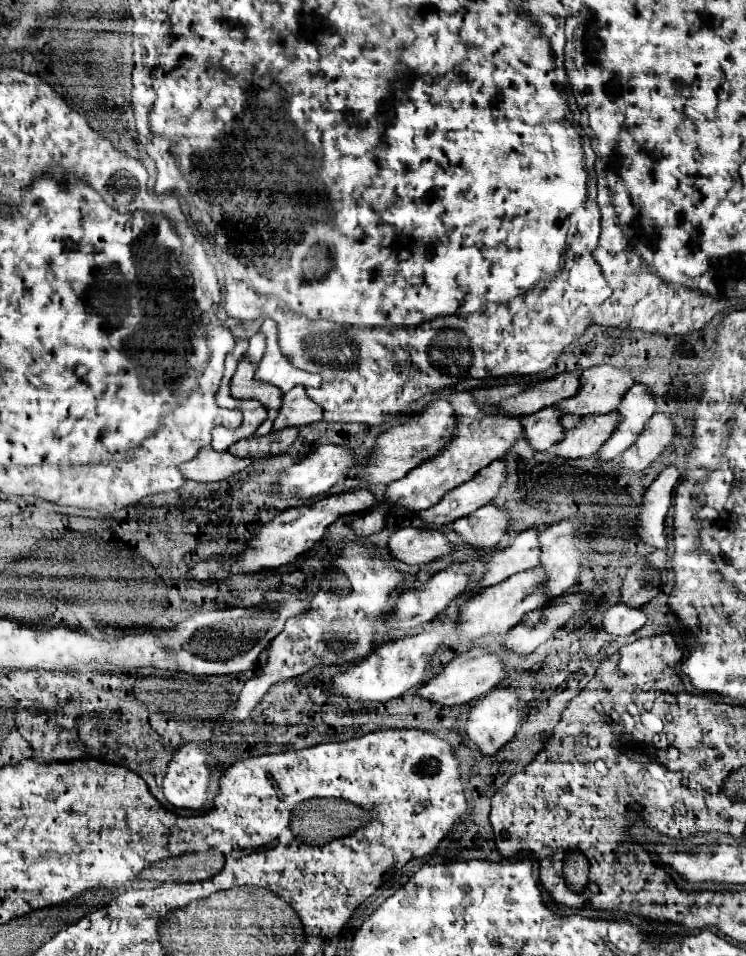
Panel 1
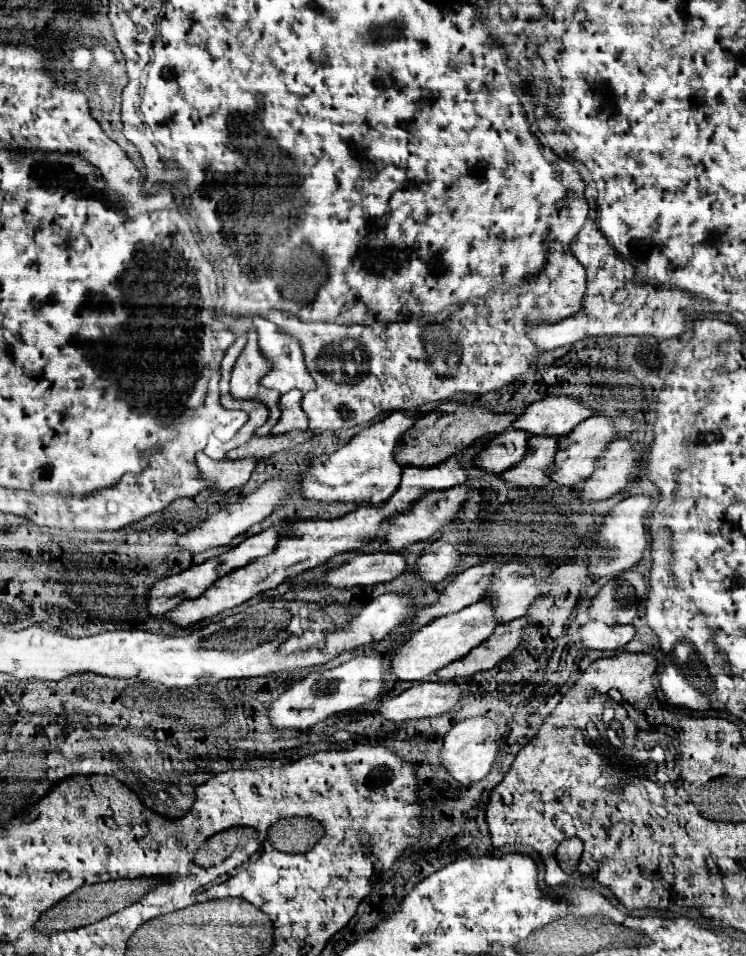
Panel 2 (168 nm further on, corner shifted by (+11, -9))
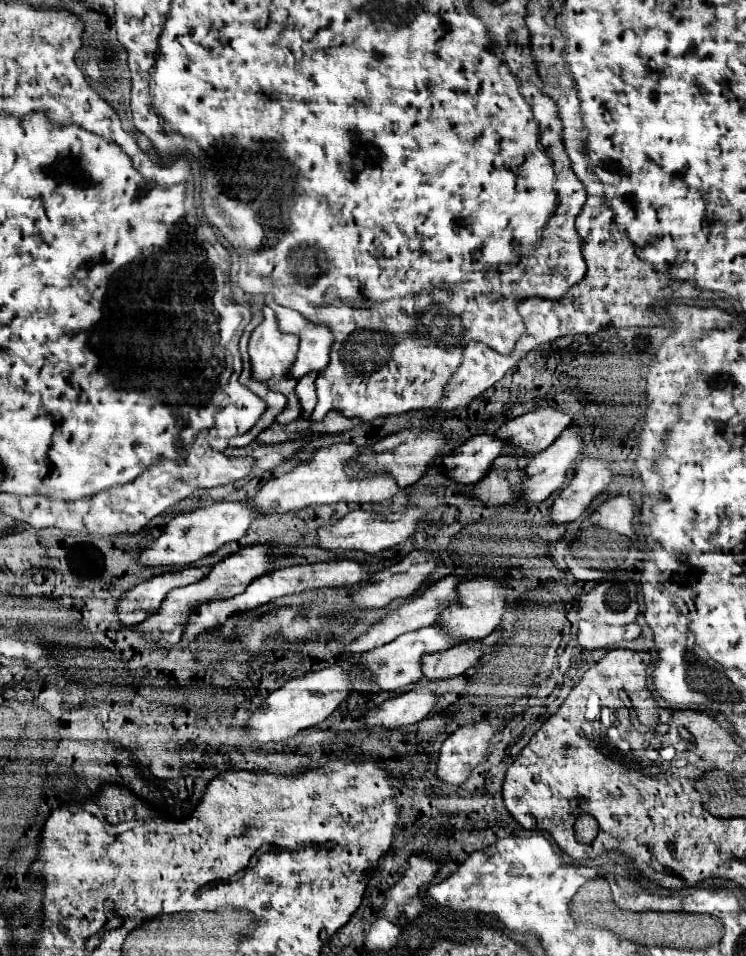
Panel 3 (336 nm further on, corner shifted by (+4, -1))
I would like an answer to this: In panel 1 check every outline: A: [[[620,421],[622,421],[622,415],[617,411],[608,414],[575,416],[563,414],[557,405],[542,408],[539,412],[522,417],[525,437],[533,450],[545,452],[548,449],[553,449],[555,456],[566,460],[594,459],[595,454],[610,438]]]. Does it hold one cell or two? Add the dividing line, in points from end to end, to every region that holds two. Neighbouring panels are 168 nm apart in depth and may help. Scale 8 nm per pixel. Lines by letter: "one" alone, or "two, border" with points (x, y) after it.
A: two, border (563, 414), (560, 418), (560, 423), (564, 429), (564, 436), (553, 448)

